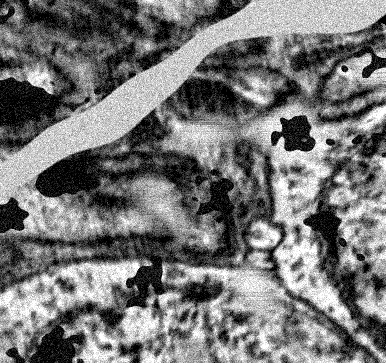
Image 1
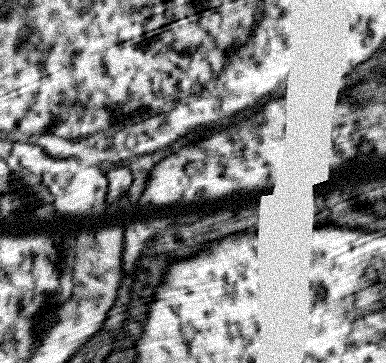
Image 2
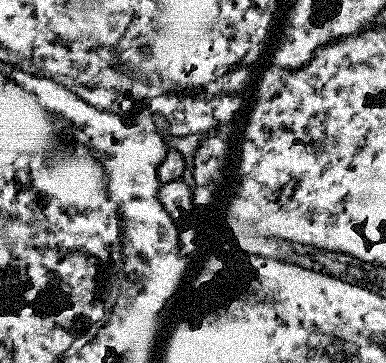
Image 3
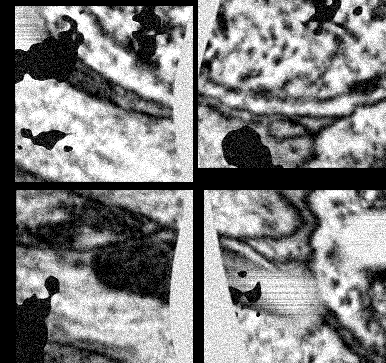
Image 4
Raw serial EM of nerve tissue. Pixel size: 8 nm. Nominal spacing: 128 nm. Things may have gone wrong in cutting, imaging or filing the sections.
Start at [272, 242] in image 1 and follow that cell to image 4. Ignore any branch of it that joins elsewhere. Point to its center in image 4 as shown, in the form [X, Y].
[291, 149]

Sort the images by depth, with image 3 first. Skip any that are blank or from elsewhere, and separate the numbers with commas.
3, 2, 1, 4

